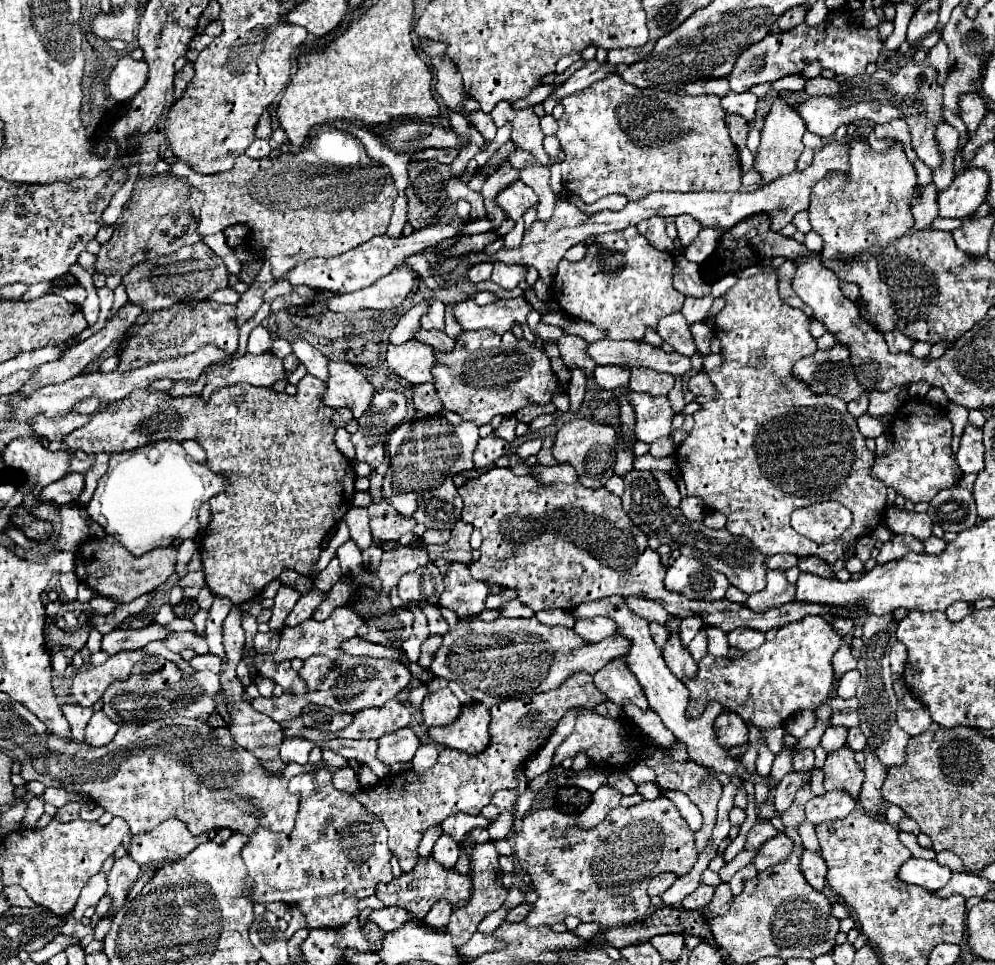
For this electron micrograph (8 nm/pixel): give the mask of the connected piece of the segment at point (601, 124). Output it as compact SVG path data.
M619 74L609 76L607 80L601 80L599 84L591 84L567 98L561 100L565 114L559 120L557 138L561 144L561 150L565 152L565 160L561 162L561 176L563 176L563 190L567 194L579 196L585 204L593 204L603 196L609 194L623 194L629 200L639 200L651 192L699 192L699 190L717 190L717 192L737 192L741 188L741 168L739 168L739 150L731 142L729 128L725 126L725 112L719 108L719 96L681 96L673 92L661 92L661 90L641 90L633 84L627 84Z

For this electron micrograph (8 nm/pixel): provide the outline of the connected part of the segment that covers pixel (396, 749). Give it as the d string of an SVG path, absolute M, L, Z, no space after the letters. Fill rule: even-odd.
M403 728L395 734L379 738L379 758L389 766L395 762L411 762L419 746L421 740L417 734L411 728Z

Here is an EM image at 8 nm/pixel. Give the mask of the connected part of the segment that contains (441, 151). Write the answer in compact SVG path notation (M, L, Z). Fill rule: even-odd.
M429 148L415 152L415 160L437 160L439 164L451 164L459 154L459 148Z

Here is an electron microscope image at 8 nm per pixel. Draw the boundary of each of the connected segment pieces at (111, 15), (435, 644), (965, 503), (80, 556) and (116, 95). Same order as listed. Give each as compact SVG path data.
M133 4L125 6L113 6L111 12L99 10L91 16L91 32L103 40L121 38L125 42L131 42L137 32L137 20L139 10Z
M429 636L423 644L421 644L421 654L419 654L419 666L423 666L423 668L429 668L431 666L431 660L433 660L433 654L435 654L435 650L439 648L439 644L441 644L441 636Z
M953 486L935 494L929 502L927 514L933 524L939 524L945 532L963 532L977 522L977 510L971 490Z
M105 536L103 540L87 538L77 550L75 576L79 582L87 584L99 596L105 596L105 598L111 598L111 600L123 604L123 602L135 600L137 596L141 596L145 592L151 592L159 584L163 584L175 572L175 562L177 562L175 546L155 548L137 558L113 536Z
M121 56L109 74L109 98L123 102L129 94L139 92L147 80L147 64L133 60L131 56Z

